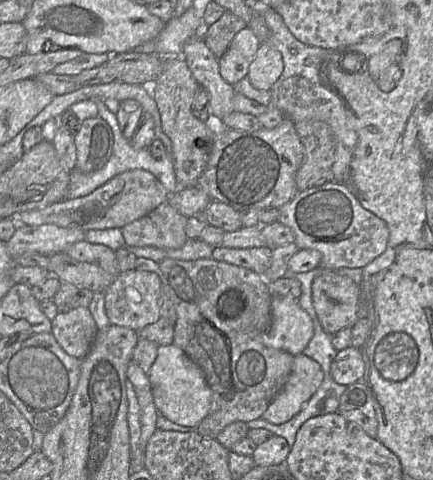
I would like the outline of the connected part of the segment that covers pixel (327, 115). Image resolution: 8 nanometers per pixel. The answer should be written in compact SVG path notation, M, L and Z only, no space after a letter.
M294 76L287 80L278 80L270 90L272 107L279 110L286 119L291 120L294 124L304 120L319 120L328 124L336 138L337 145L332 167L334 182L343 183L347 177L350 162L352 159L351 148L356 145L356 135L352 128L347 125L347 105L342 101L335 92L329 90L323 85L313 85L304 77Z

